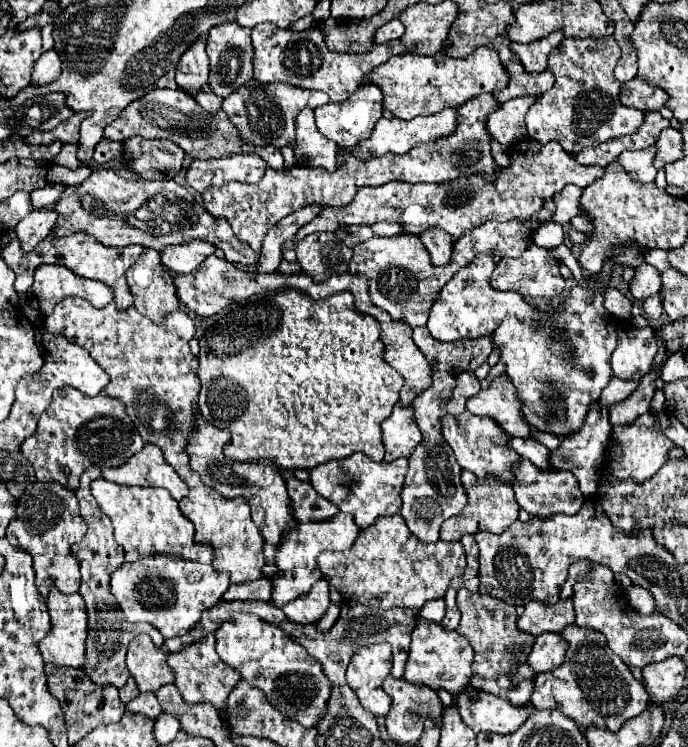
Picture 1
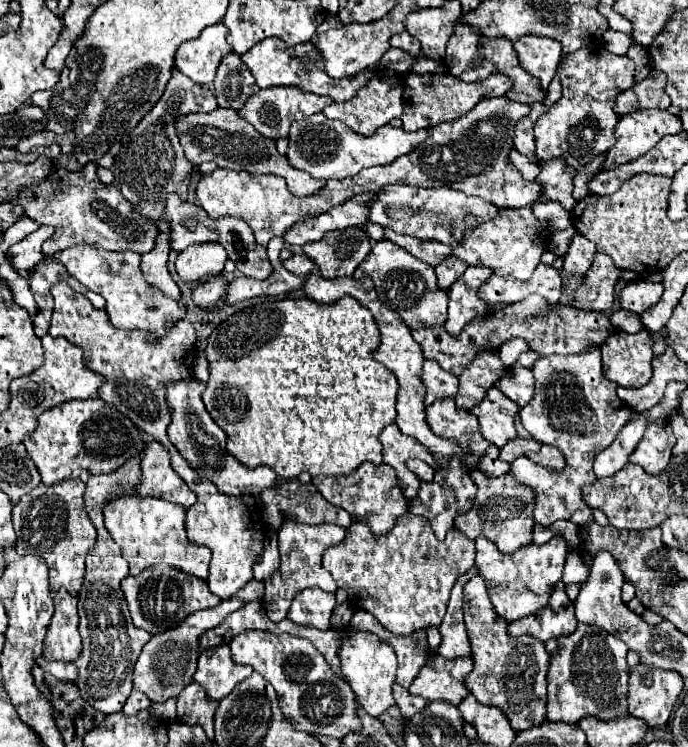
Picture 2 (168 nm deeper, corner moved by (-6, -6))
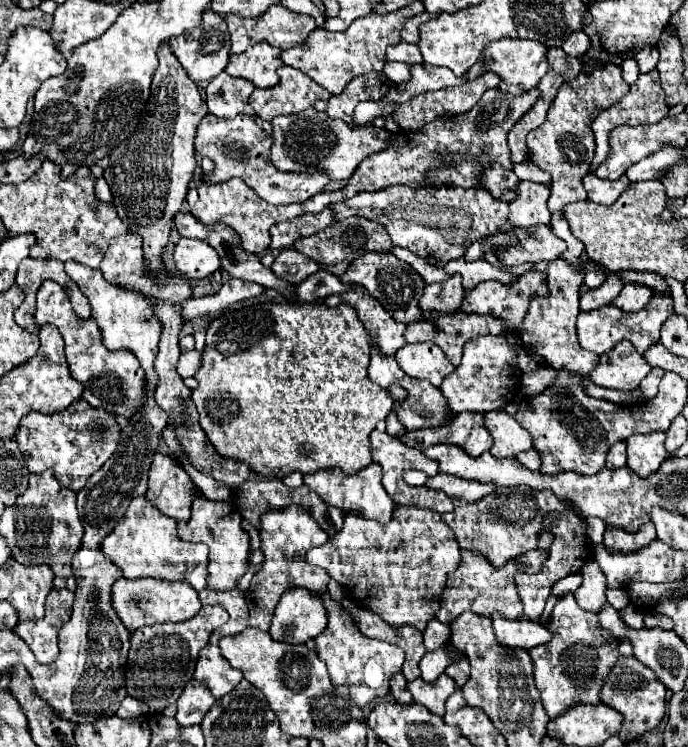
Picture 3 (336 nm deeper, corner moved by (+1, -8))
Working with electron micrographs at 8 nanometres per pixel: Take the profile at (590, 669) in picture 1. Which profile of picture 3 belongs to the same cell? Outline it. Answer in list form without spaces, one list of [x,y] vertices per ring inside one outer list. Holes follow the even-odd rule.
[[[566,593],[558,599],[552,611],[550,633],[552,639],[546,645],[538,645],[528,651],[534,663],[536,687],[540,689],[542,705],[548,717],[560,717],[574,705],[582,703],[598,705],[604,679],[620,657],[618,641],[600,627],[594,613],[582,611],[582,607],[576,605],[574,593]]]

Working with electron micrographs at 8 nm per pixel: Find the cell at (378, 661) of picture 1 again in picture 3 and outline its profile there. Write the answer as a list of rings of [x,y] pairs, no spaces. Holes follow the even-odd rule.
[[[320,593],[324,607],[328,609],[328,627],[322,635],[316,637],[316,653],[326,663],[330,679],[334,685],[346,685],[350,689],[352,701],[362,709],[374,699],[388,695],[388,681],[394,673],[400,671],[404,663],[404,651],[396,645],[366,637],[360,633],[348,611],[330,599],[328,593]]]

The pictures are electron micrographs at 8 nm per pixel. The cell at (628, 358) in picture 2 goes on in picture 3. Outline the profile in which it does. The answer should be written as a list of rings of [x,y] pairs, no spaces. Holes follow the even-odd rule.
[[[620,341],[610,353],[602,353],[598,359],[590,381],[616,391],[634,391],[650,371],[650,365],[630,341]]]

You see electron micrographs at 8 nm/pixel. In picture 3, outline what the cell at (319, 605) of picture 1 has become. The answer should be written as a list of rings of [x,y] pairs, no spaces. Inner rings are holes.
[[[288,589],[272,617],[270,635],[276,641],[306,643],[326,627],[326,607],[308,589]]]

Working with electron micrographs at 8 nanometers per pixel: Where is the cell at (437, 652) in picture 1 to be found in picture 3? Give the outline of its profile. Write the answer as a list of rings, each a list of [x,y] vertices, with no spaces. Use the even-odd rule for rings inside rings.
[[[442,673],[438,677],[438,681],[432,681],[432,683],[416,679],[416,681],[408,683],[408,689],[410,689],[416,703],[424,705],[428,711],[442,717],[444,705],[448,701],[448,697],[456,691],[456,685],[454,685],[454,681],[450,681],[450,675]]]

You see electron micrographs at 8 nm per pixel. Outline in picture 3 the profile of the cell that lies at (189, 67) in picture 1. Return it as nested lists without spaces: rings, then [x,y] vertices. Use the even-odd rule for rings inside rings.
[[[206,11],[202,15],[202,25],[168,41],[170,51],[178,57],[180,65],[184,67],[184,71],[188,73],[188,77],[192,81],[210,81],[216,75],[220,75],[226,65],[228,65],[228,57],[230,57],[230,35],[226,29],[224,19],[214,13],[214,11]]]

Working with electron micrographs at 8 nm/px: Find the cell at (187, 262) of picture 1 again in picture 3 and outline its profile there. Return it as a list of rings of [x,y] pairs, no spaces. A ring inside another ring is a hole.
[[[180,239],[174,249],[174,261],[178,273],[188,281],[206,279],[220,269],[218,253],[198,239]]]

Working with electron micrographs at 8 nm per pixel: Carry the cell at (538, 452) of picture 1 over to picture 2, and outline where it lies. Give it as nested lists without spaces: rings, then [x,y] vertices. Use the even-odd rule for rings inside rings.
[[[515,437],[515,439],[509,439],[505,447],[501,447],[499,457],[501,457],[503,461],[511,463],[511,461],[515,461],[517,457],[525,455],[527,451],[537,451],[537,447],[541,447],[541,443],[539,443],[539,441],[535,441],[535,439],[523,439],[523,437]]]

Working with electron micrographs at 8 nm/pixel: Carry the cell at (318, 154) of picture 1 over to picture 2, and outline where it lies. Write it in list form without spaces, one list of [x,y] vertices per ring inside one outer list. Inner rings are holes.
[[[315,113],[291,123],[287,161],[291,167],[301,169],[317,179],[343,179],[347,175],[357,175],[363,167],[393,163],[397,157],[407,155],[421,141],[425,141],[425,135],[427,129],[409,133],[401,127],[383,125],[371,137],[363,137],[349,129],[343,121],[327,119],[323,113]]]

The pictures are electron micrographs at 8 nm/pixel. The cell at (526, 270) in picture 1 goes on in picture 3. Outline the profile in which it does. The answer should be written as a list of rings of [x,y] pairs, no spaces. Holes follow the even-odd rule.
[[[528,271],[526,275],[518,277],[518,281],[514,281],[514,285],[502,285],[500,281],[484,281],[482,285],[474,287],[472,291],[466,293],[464,301],[462,301],[462,311],[466,313],[490,313],[496,317],[502,317],[510,323],[510,327],[522,323],[528,305],[534,297],[548,297],[548,285],[546,285],[546,273],[542,271]]]

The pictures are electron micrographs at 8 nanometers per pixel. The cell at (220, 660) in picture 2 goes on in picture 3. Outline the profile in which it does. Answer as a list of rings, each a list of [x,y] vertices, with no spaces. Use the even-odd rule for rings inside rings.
[[[206,645],[200,651],[194,677],[202,681],[216,699],[230,693],[242,681],[242,673],[232,665],[228,665],[218,645]]]

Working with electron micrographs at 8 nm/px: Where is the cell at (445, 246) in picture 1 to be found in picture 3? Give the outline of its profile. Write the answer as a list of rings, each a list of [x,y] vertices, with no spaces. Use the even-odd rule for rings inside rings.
[[[456,273],[444,283],[426,285],[420,305],[424,311],[438,311],[438,313],[456,311],[464,299],[464,293],[466,291],[462,287],[462,277],[458,277]]]

